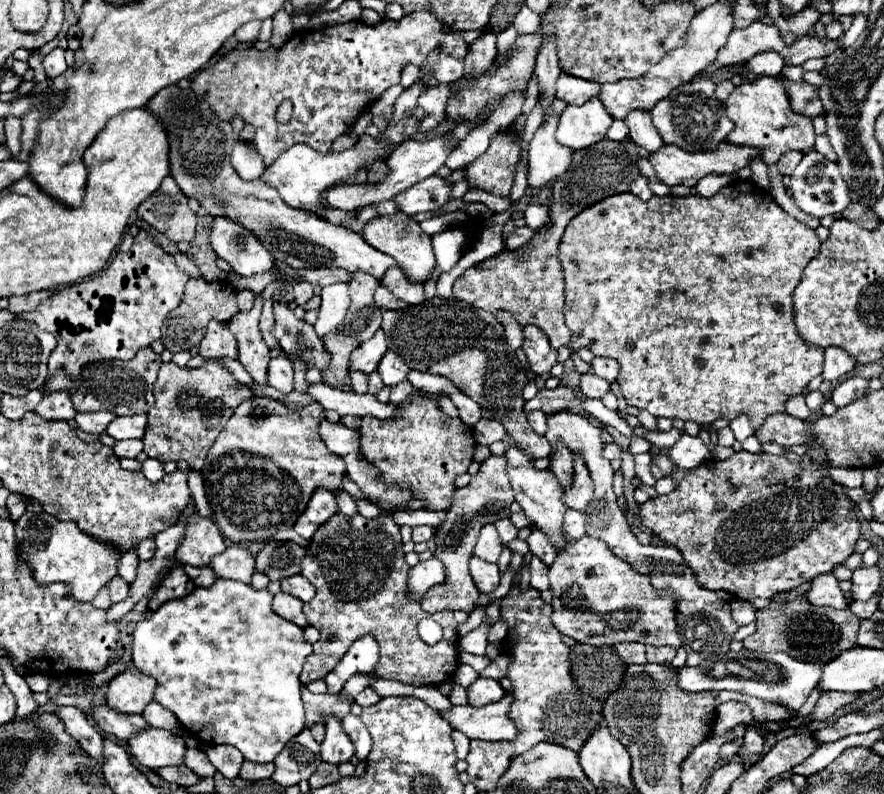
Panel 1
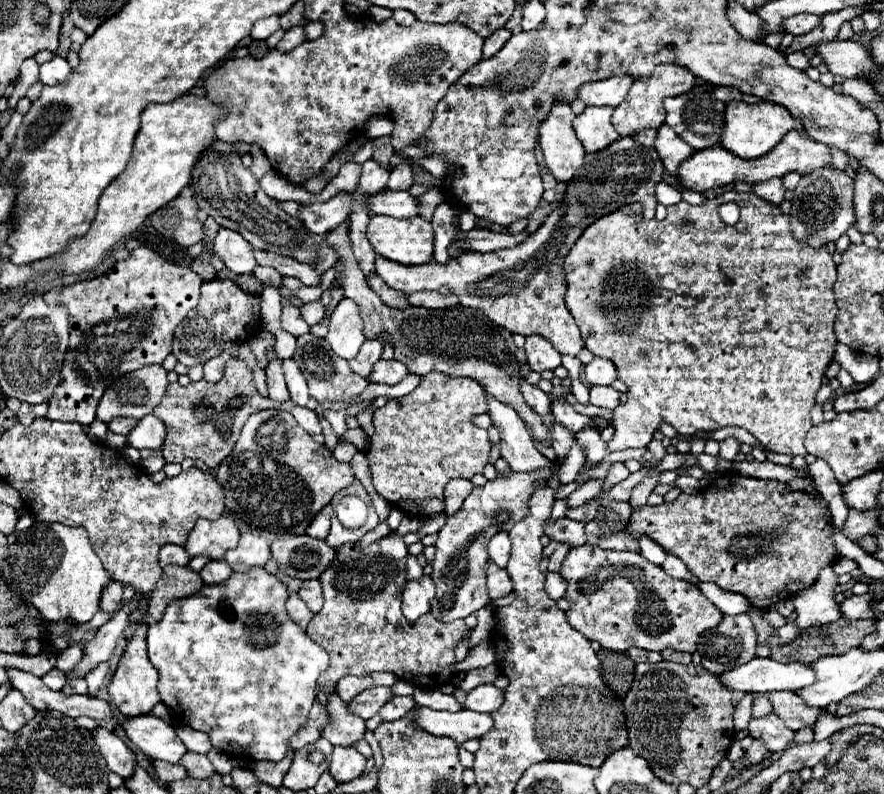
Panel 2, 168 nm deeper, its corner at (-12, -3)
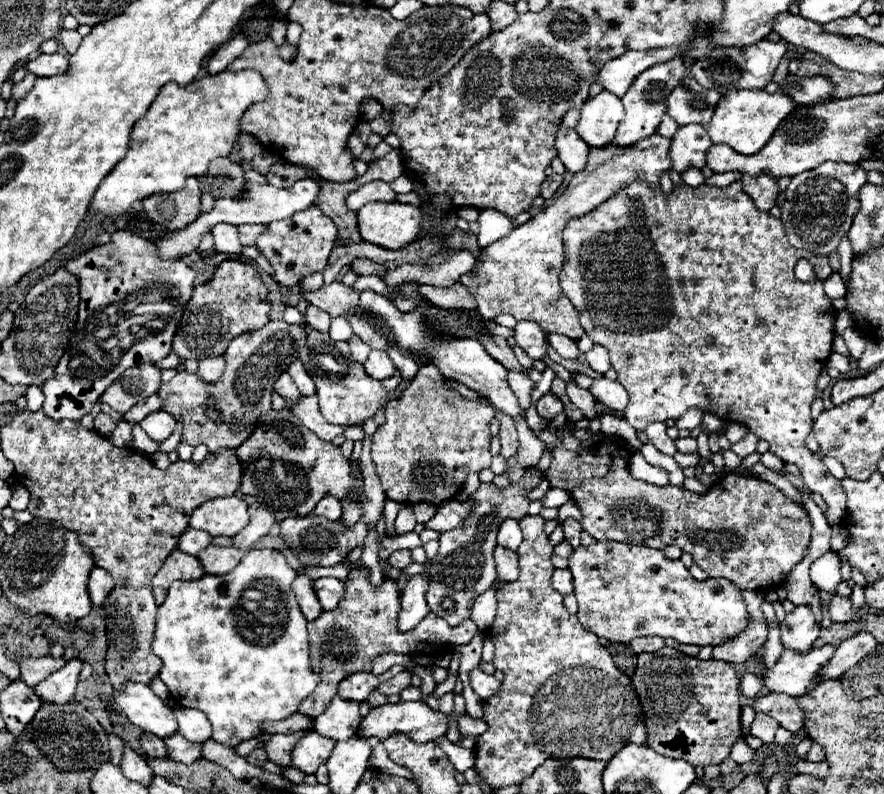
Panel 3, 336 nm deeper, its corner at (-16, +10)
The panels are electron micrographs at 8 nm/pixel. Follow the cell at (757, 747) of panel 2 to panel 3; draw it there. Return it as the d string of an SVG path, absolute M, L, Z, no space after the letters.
M756 714L754 722L750 726L750 734L756 736L756 738L760 738L766 744L774 742L774 732L776 730L778 730L778 724L768 714Z

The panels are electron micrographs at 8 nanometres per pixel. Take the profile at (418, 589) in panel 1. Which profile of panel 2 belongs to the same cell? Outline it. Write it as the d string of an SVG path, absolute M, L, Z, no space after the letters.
M422 575L420 579L408 581L402 593L402 613L414 623L420 615L430 611L430 601L434 599L434 581L430 575Z

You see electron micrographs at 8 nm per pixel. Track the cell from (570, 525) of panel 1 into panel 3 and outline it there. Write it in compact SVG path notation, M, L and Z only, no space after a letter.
M568 518L566 522L562 522L562 526L564 526L564 540L566 540L572 548L578 548L578 546L580 546L580 532L582 532L580 522Z

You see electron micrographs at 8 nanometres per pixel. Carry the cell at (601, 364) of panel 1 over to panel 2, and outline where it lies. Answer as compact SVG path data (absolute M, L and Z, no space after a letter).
M598 357L584 367L584 375L590 385L612 385L618 379L614 363Z

